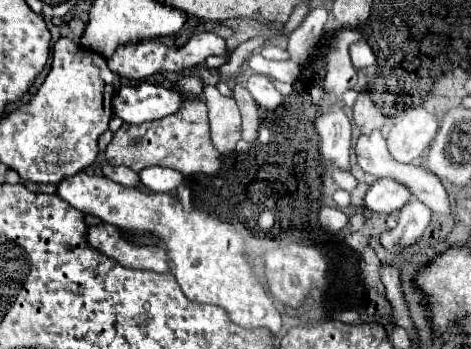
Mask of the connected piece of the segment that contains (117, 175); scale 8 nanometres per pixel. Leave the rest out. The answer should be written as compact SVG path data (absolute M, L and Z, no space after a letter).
M104 165L104 175L116 183L122 183L126 187L140 187L140 177L136 171L132 171L130 167L112 167L112 165Z

